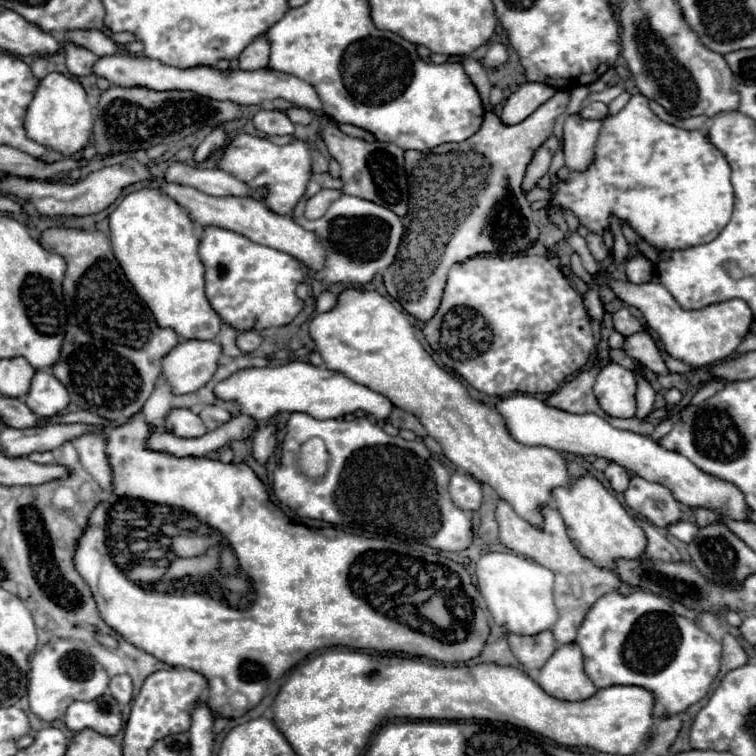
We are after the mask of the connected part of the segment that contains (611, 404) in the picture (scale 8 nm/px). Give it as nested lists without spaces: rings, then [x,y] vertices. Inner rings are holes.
[[[609,362],[597,376],[595,396],[599,406],[617,418],[635,416],[635,374],[615,362]]]

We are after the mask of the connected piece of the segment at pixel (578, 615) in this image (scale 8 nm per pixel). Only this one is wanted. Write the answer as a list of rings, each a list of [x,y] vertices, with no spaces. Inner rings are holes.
[[[503,500],[499,502],[495,514],[497,514],[497,522],[499,522],[499,540],[501,540],[501,544],[507,546],[507,548],[513,550],[513,552],[525,556],[525,558],[531,558],[533,562],[549,568],[549,570],[555,574],[555,592],[553,592],[553,594],[555,594],[555,606],[557,606],[557,610],[559,610],[559,618],[557,618],[557,622],[553,624],[551,632],[555,634],[555,640],[557,640],[559,644],[573,644],[573,642],[575,642],[579,624],[583,622],[583,618],[585,618],[585,614],[589,612],[591,604],[595,604],[595,600],[599,600],[599,596],[603,596],[603,594],[607,594],[607,592],[631,594],[633,590],[637,590],[637,588],[629,586],[627,582],[619,580],[619,576],[617,576],[613,570],[609,570],[609,568],[599,568],[599,566],[595,566],[591,560],[583,558],[583,556],[577,552],[577,548],[571,544],[571,540],[569,540],[569,536],[567,536],[567,528],[565,528],[565,524],[563,524],[563,518],[559,516],[559,512],[557,512],[555,508],[551,508],[551,506],[545,508],[545,528],[543,528],[543,530],[537,530],[537,528],[533,528],[531,524],[527,524],[523,518],[519,518],[519,516],[513,512],[513,508],[511,508],[507,502],[503,502]]]

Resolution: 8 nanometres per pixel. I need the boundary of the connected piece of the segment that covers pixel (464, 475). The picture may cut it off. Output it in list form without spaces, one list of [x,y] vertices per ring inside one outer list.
[[[455,472],[451,476],[449,494],[455,506],[461,510],[479,510],[483,498],[481,482],[477,482],[469,472]]]

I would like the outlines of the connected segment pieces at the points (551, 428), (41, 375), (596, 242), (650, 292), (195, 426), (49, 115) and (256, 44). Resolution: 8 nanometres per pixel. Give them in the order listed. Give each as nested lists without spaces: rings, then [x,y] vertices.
[[[523,393],[501,398],[495,404],[495,410],[503,416],[509,434],[525,446],[547,446],[547,448],[553,448],[559,452],[571,452],[571,454],[579,454],[579,456],[599,456],[599,458],[605,458],[609,462],[623,466],[629,472],[635,472],[637,476],[641,476],[649,482],[657,482],[657,484],[667,486],[673,492],[675,500],[689,506],[689,508],[699,508],[699,506],[719,508],[721,516],[735,518],[735,520],[747,518],[749,508],[743,500],[743,494],[733,484],[727,484],[719,478],[707,476],[705,472],[695,468],[685,456],[661,448],[651,438],[639,436],[635,432],[613,428],[605,418],[591,416],[591,414],[575,416],[571,412],[563,412],[555,406],[545,404],[535,395]]]
[[[39,370],[35,380],[31,382],[31,390],[27,394],[27,406],[43,418],[51,418],[69,406],[69,396],[63,384],[51,376],[51,372]]]
[[[587,234],[585,240],[587,240],[587,246],[589,246],[593,258],[595,258],[597,262],[605,262],[607,256],[609,256],[609,250],[605,248],[603,238],[601,238],[601,236],[595,236],[595,234]]]
[[[607,280],[607,282],[627,306],[635,306],[641,310],[647,326],[659,334],[665,350],[673,358],[679,358],[693,368],[709,366],[713,362],[731,356],[741,344],[741,340],[745,338],[745,334],[749,332],[749,326],[753,322],[751,308],[747,306],[745,300],[739,298],[709,304],[701,310],[685,310],[677,304],[671,292],[659,282],[647,282],[639,286],[631,282],[617,282],[617,280]]]
[[[175,408],[169,412],[165,420],[167,432],[179,436],[179,438],[199,438],[207,434],[207,428],[203,420],[189,408]]]
[[[47,74],[43,80],[39,80],[35,96],[27,108],[25,130],[31,140],[65,156],[83,150],[93,132],[93,106],[87,102],[85,88],[65,74]]]
[[[257,36],[239,56],[239,68],[241,70],[259,70],[259,68],[267,68],[269,64],[269,54],[271,54],[271,46],[267,36]]]

